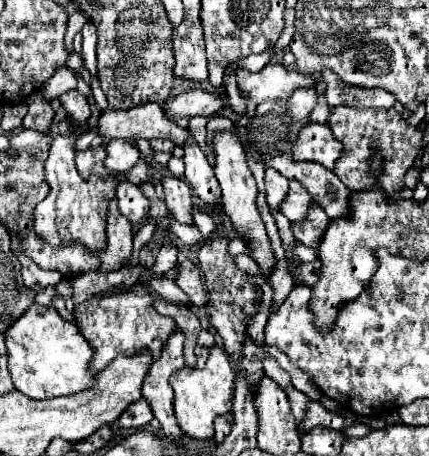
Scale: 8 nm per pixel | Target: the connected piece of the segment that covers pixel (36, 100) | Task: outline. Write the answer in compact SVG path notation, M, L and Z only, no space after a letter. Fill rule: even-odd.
M33 92L27 98L27 104L29 104L29 112L23 118L23 128L31 128L31 130L37 130L39 134L45 134L45 130L49 128L49 122L53 122L51 104L41 96L41 92Z

